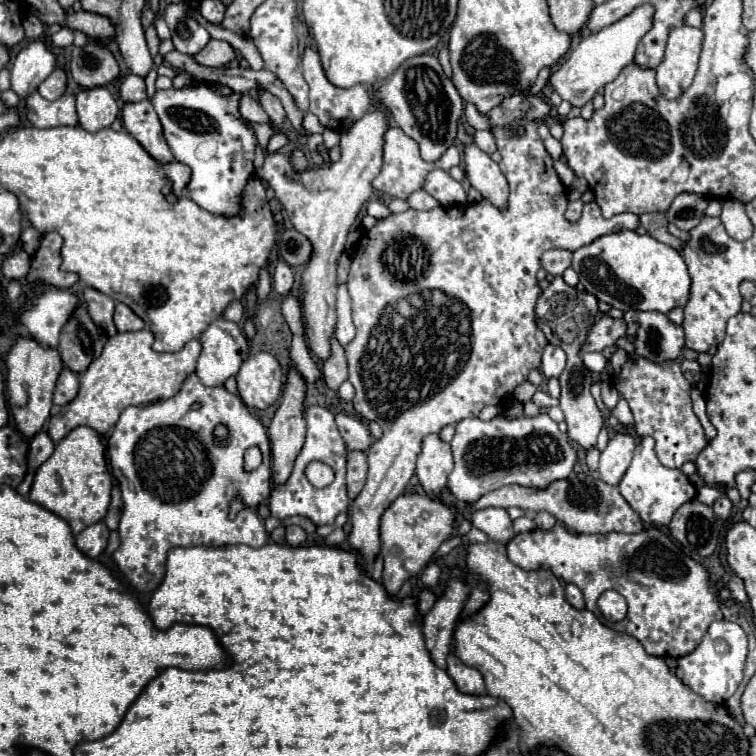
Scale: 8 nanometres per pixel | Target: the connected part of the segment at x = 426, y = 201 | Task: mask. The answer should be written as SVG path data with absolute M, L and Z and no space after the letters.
M424 190L412 192L412 196L408 196L406 202L408 202L408 206L414 208L414 210L430 210L430 208L438 206L438 202L436 202L428 192L424 192Z

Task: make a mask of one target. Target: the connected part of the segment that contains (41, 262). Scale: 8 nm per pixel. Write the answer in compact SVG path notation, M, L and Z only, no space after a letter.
M48 232L42 236L40 248L32 256L32 266L28 272L30 282L44 282L56 288L70 288L72 284L78 282L76 274L60 270L60 248L62 238L56 232Z

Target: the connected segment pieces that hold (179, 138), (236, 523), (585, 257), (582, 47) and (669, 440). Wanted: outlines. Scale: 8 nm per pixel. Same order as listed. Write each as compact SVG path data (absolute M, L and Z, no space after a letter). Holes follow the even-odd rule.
M200 84L190 88L170 88L170 90L158 90L152 98L152 106L162 122L164 138L176 158L176 162L182 162L190 166L190 182L184 186L184 196L194 200L204 210L216 214L216 216L238 216L242 212L242 190L246 188L248 180L254 174L254 148L256 148L256 136L254 132L242 122L242 116L238 112L238 94L232 94L230 98L224 98L212 84Z
M190 374L176 396L148 406L128 406L112 428L106 452L124 500L118 526L120 546L112 554L112 560L140 596L148 596L164 578L164 556L168 556L168 548L220 544L248 544L250 548L262 548L268 542L268 532L256 512L240 512L234 520L228 518L228 506L234 496L242 498L248 508L256 508L270 496L270 442L264 426L248 412L240 396L230 394L224 386L204 386L196 374ZM194 402L200 402L202 406L194 410ZM220 424L228 428L226 446L218 444L214 438L214 428ZM250 446L258 446L264 458L254 472L242 468L244 450Z
M624 230L618 234L602 236L598 240L594 240L592 244L582 246L572 252L572 268L580 276L580 284L586 288L586 292L590 292L600 302L606 302L612 308L618 308L622 312L626 312L626 310L638 310L638 312L656 310L656 312L668 314L672 308L684 308L690 298L690 274L688 274L684 258L680 256L678 250L654 240L648 234L640 236L632 230Z
M652 4L636 6L628 16L620 18L618 22L602 28L596 34L590 34L580 40L580 44L572 50L570 58L550 76L550 86L562 96L562 100L570 102L576 108L582 108L584 104L592 102L596 92L616 80L620 70L628 66L634 60L636 46L642 40L642 36L652 28L654 20L654 8Z
M632 354L632 358L628 358L628 362L622 366L620 374L612 378L612 384L620 398L630 404L636 420L636 434L652 436L656 440L656 454L662 466L682 468L684 462L696 462L696 456L708 446L710 440L706 438L704 428L692 410L692 386L684 378L678 362L666 360L664 364L656 364Z

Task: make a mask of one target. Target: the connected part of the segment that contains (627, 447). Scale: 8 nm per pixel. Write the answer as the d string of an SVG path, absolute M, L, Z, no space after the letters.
M618 432L614 438L610 438L606 450L600 454L598 476L610 486L618 486L624 472L628 470L634 448L636 440L626 432Z

